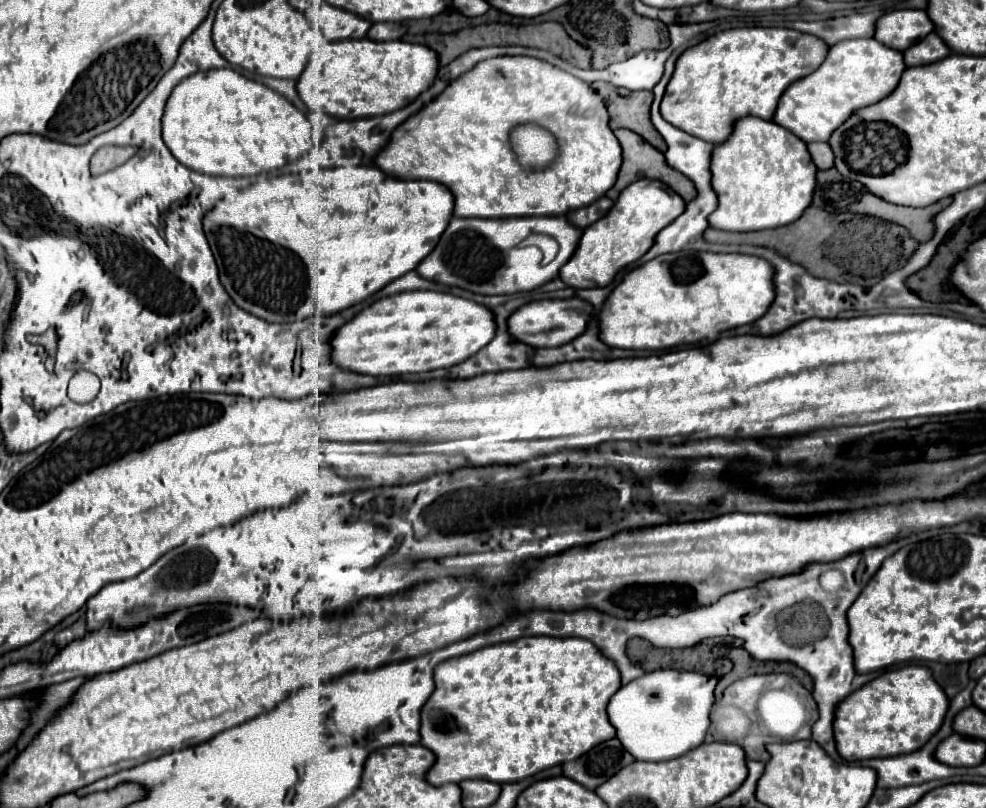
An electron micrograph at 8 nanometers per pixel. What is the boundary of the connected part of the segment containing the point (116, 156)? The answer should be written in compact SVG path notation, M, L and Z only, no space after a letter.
M104 146L92 156L90 172L92 176L104 174L116 166L122 166L132 154L136 154L136 148L132 146Z

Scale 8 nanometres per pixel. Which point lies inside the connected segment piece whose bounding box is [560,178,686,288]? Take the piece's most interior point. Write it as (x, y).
(626, 233)

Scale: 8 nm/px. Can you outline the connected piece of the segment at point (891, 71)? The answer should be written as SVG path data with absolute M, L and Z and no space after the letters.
M856 38L856 40L842 40L834 46L830 46L826 60L808 76L800 78L798 82L790 84L786 92L778 100L778 108L774 112L774 122L796 134L800 140L808 142L826 142L830 134L858 108L870 106L872 102L880 102L886 98L900 82L902 72L906 70L906 64L902 62L902 52L890 50L888 46L882 46L874 38Z

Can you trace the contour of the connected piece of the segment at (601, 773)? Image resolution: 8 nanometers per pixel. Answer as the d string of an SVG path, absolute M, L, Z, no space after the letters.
M618 738L606 740L598 746L594 746L584 756L562 764L562 774L588 790L594 790L608 778L612 778L622 766L632 764L634 758L628 754Z

